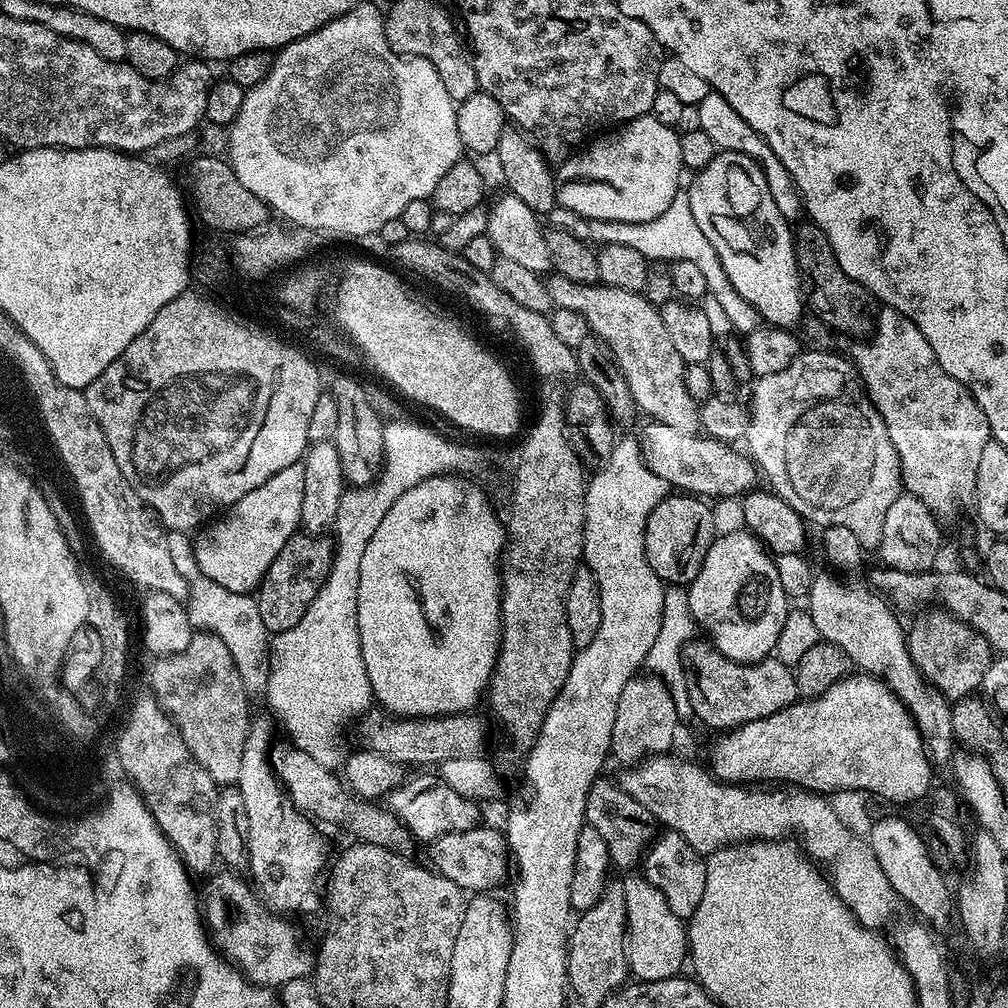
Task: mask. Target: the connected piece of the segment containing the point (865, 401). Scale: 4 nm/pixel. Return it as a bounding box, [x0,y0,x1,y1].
[746,350,902,549]

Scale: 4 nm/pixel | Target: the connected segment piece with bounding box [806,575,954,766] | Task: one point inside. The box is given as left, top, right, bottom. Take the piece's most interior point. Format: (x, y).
(854, 617)

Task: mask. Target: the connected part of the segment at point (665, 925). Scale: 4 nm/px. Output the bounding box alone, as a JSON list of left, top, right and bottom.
[622,874,688,982]

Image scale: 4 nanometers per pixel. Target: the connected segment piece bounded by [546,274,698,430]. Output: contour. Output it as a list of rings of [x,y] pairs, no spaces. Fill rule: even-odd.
[[[549,275],[546,280],[548,293],[557,309],[569,312],[581,312],[588,323],[589,333],[604,345],[610,353],[620,373],[630,385],[630,394],[634,394],[634,402],[641,413],[648,418],[662,422],[666,426],[695,429],[698,424],[698,404],[690,398],[690,390],[686,390],[684,369],[686,367],[682,354],[674,350],[674,342],[670,342],[670,334],[666,334],[666,322],[662,322],[660,309],[655,308],[647,295],[628,290],[610,288],[607,284],[579,284],[565,276]]]

